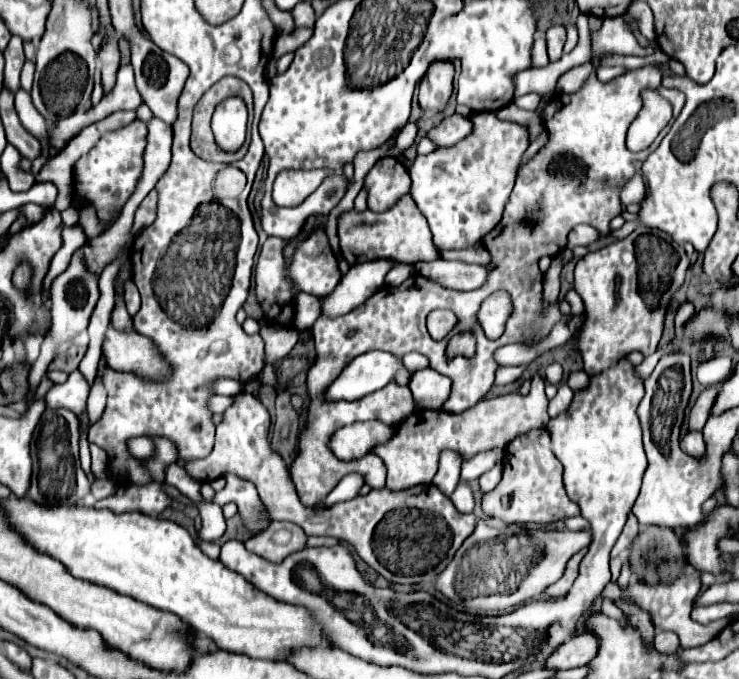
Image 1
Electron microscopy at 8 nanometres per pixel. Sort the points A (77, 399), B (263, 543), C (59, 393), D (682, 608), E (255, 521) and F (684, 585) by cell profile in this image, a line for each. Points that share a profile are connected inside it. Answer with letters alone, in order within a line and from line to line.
A C
B
D F
E

